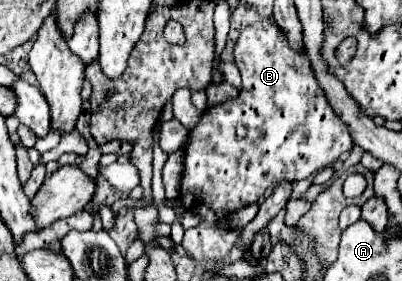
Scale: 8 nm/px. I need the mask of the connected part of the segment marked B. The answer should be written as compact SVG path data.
M272 18L254 22L252 26L244 28L234 48L234 60L242 74L240 96L206 108L198 126L190 132L190 142L184 150L180 198L186 210L200 216L200 226L184 232L182 246L198 264L206 260L222 262L228 256L238 238L238 230L222 228L222 222L230 212L254 204L274 182L294 182L314 176L316 172L332 166L340 154L352 150L354 146L348 126L342 124L342 120L334 114L322 88L314 80L308 54L304 50L294 52Z

